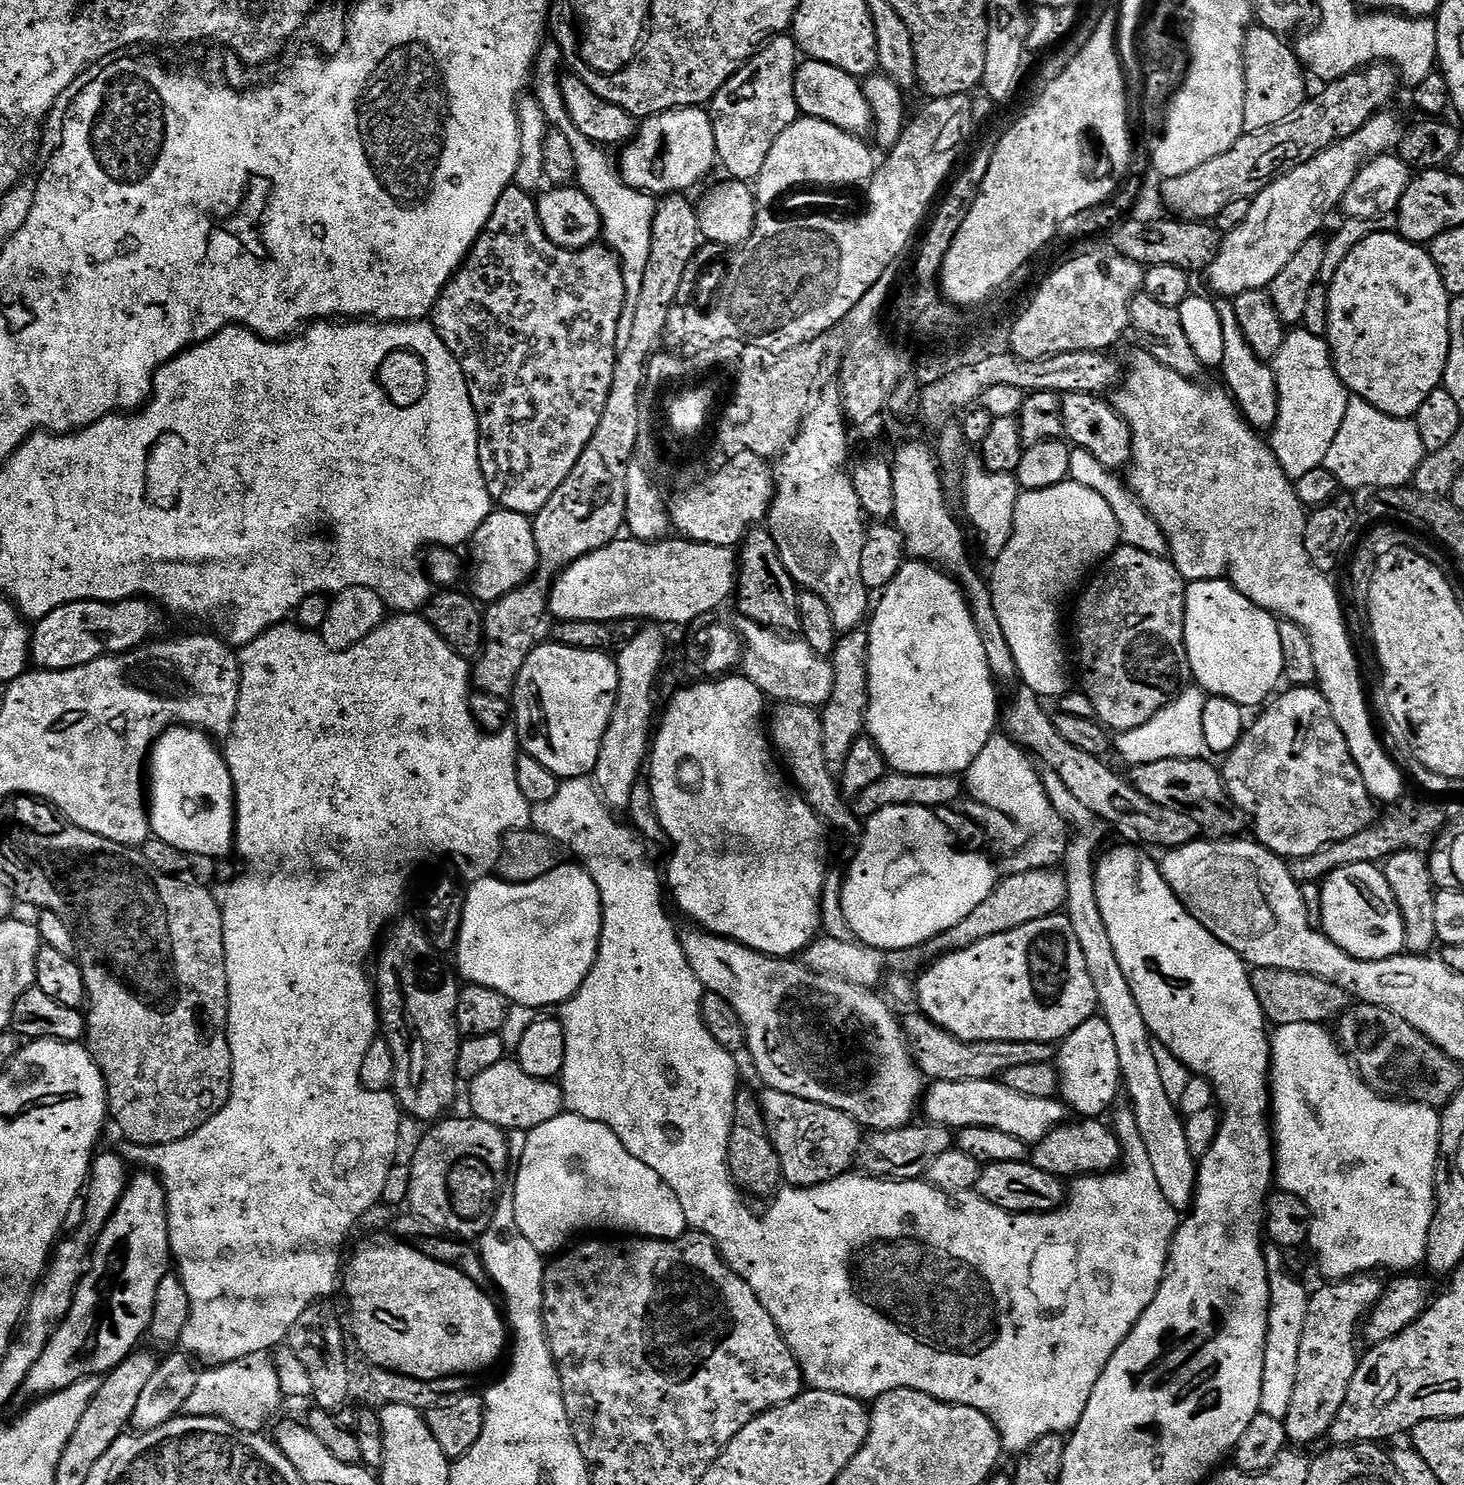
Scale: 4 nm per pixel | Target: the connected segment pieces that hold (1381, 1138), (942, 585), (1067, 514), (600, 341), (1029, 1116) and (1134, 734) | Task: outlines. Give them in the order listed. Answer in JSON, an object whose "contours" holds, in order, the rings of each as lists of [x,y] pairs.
{"contours":[[[[1294,1022],[1281,1024],[1271,1033],[1270,1043],[1270,1128],[1274,1133],[1274,1184],[1279,1191],[1289,1192],[1308,1205],[1310,1223],[1307,1247],[1316,1255],[1316,1264],[1325,1281],[1347,1280],[1357,1274],[1372,1274],[1376,1268],[1393,1268],[1400,1274],[1412,1270],[1416,1263],[1425,1259],[1428,1250],[1430,1222],[1436,1213],[1438,1172],[1440,1160],[1440,1112],[1425,1104],[1414,1104],[1380,1095],[1360,1079],[1359,1072],[1344,1055],[1335,1035],[1323,1024]]],[[[923,560],[905,562],[898,570],[898,574],[888,587],[883,589],[880,605],[875,605],[867,625],[868,633],[868,719],[866,721],[867,735],[880,747],[884,755],[885,765],[891,771],[905,772],[906,774],[938,774],[939,776],[955,776],[967,773],[968,767],[982,754],[982,746],[990,742],[998,728],[998,708],[996,712],[996,691],[998,685],[990,670],[990,662],[986,662],[986,649],[982,647],[982,638],[978,638],[978,626],[972,617],[968,605],[968,597],[964,589],[948,575],[947,572]]],[[[1069,478],[1046,490],[1021,491],[1017,495],[1010,540],[1006,542],[1006,550],[1002,550],[1000,557],[991,565],[990,587],[994,614],[998,614],[998,626],[1002,626],[1010,654],[1014,654],[1019,679],[1023,687],[1037,696],[1060,698],[1069,691],[1068,656],[1064,653],[1064,632],[1060,629],[1064,603],[1072,591],[1075,593],[1085,583],[1084,572],[1091,573],[1121,544],[1118,518],[1114,518],[1110,505],[1100,495],[1094,494],[1094,490],[1089,490],[1074,479]]],[[[513,186],[505,190],[502,198],[498,198],[498,206],[494,206],[494,214],[490,214],[490,222],[486,222],[482,234],[476,239],[476,244],[468,251],[468,256],[456,271],[456,275],[444,287],[430,313],[432,327],[436,329],[442,342],[446,342],[454,358],[458,358],[462,366],[462,374],[468,383],[470,398],[480,427],[478,458],[493,505],[506,511],[513,511],[514,514],[535,517],[536,513],[542,510],[542,506],[546,506],[546,502],[554,498],[554,490],[558,490],[558,486],[562,486],[562,482],[570,478],[570,470],[578,466],[578,458],[582,458],[582,450],[586,450],[590,438],[594,438],[594,430],[598,430],[598,422],[602,422],[602,414],[606,410],[606,398],[610,398],[610,386],[614,382],[614,366],[618,355],[615,342],[625,298],[623,270],[620,268],[619,258],[610,247],[597,242],[590,248],[579,250],[560,248],[554,242],[550,242],[550,238],[542,230],[533,193],[524,192],[521,188]]],[[[999,1079],[978,1082],[935,1081],[923,1093],[922,1112],[928,1115],[925,1117],[933,1124],[945,1124],[953,1130],[986,1126],[990,1130],[1002,1130],[1002,1134],[1014,1134],[1014,1138],[1023,1140],[1029,1146],[1046,1138],[1046,1134],[1059,1128],[1066,1120],[1066,1108],[1059,1099],[1026,1098],[1026,1094],[1017,1094]]],[[[1185,687],[1175,700],[1170,701],[1162,710],[1158,710],[1158,714],[1150,718],[1150,722],[1134,730],[1119,733],[1120,748],[1128,752],[1129,765],[1162,762],[1166,758],[1198,760],[1205,755],[1206,738],[1202,738],[1202,710],[1206,696],[1199,687],[1191,687]]]]}

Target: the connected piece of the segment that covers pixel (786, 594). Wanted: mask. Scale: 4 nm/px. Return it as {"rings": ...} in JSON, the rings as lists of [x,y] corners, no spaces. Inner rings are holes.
{"rings":[[[753,530],[744,537],[738,548],[738,571],[734,601],[740,607],[740,616],[752,620],[763,628],[774,628],[781,634],[796,634],[800,630],[798,598],[800,592],[795,580],[782,566],[778,546],[767,530]]]}

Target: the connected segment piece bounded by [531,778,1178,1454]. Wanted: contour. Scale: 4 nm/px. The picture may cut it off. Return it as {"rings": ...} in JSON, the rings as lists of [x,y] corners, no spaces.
{"rings":[[[581,778],[579,780],[563,781],[558,790],[558,794],[554,794],[554,798],[550,798],[550,802],[542,802],[535,805],[532,809],[531,827],[537,832],[541,832],[544,836],[551,836],[556,841],[561,849],[569,848],[573,852],[575,859],[586,869],[590,874],[590,878],[594,880],[600,895],[600,905],[604,913],[602,914],[602,930],[600,931],[600,945],[598,946],[598,954],[594,966],[590,970],[590,974],[586,974],[586,978],[582,982],[582,986],[576,991],[573,996],[565,1000],[558,1008],[558,1019],[560,1025],[564,1027],[566,1034],[566,1062],[564,1063],[564,1071],[558,1077],[558,1083],[564,1089],[564,1107],[569,1112],[573,1112],[576,1116],[586,1118],[590,1122],[602,1122],[602,1126],[606,1126],[610,1130],[614,1130],[614,1134],[618,1134],[618,1142],[622,1142],[622,1146],[626,1146],[626,1150],[630,1154],[634,1154],[634,1158],[638,1158],[638,1162],[646,1162],[646,1166],[650,1166],[650,1170],[654,1170],[654,1174],[658,1174],[660,1180],[666,1182],[666,1186],[670,1186],[670,1190],[674,1190],[674,1194],[678,1198],[678,1202],[682,1202],[682,1210],[688,1219],[689,1229],[695,1230],[697,1233],[703,1234],[707,1239],[711,1240],[716,1245],[716,1251],[720,1253],[720,1257],[724,1260],[729,1268],[732,1268],[744,1280],[745,1284],[750,1286],[750,1290],[758,1298],[758,1302],[762,1302],[764,1309],[770,1314],[770,1318],[774,1318],[774,1322],[778,1326],[778,1330],[784,1336],[784,1340],[788,1344],[788,1349],[791,1350],[800,1361],[800,1372],[804,1376],[805,1385],[809,1389],[817,1388],[818,1390],[830,1390],[834,1394],[846,1394],[847,1396],[854,1396],[856,1400],[871,1402],[877,1396],[886,1394],[895,1388],[918,1388],[922,1394],[933,1396],[936,1400],[943,1400],[945,1404],[961,1404],[962,1406],[970,1406],[974,1410],[978,1410],[982,1414],[986,1414],[994,1422],[994,1426],[1000,1435],[1000,1443],[1005,1449],[1008,1448],[1015,1454],[1023,1454],[1038,1438],[1042,1438],[1046,1434],[1054,1434],[1055,1432],[1061,1434],[1071,1433],[1073,1428],[1078,1426],[1078,1422],[1082,1418],[1082,1414],[1086,1410],[1086,1402],[1090,1402],[1090,1394],[1094,1390],[1094,1386],[1098,1382],[1098,1378],[1102,1374],[1102,1370],[1110,1362],[1110,1358],[1114,1354],[1114,1350],[1118,1350],[1118,1346],[1130,1334],[1130,1330],[1138,1322],[1138,1318],[1146,1310],[1146,1306],[1150,1306],[1150,1302],[1154,1302],[1154,1294],[1158,1294],[1158,1286],[1164,1277],[1164,1271],[1168,1265],[1168,1253],[1172,1247],[1172,1236],[1178,1227],[1178,1213],[1176,1209],[1170,1206],[1170,1202],[1166,1202],[1166,1194],[1162,1194],[1162,1190],[1158,1187],[1158,1178],[1154,1178],[1154,1168],[1150,1166],[1149,1155],[1146,1154],[1146,1148],[1141,1140],[1141,1135],[1138,1134],[1136,1126],[1136,1119],[1132,1113],[1131,1107],[1124,1106],[1124,1109],[1116,1116],[1116,1124],[1114,1123],[1114,1131],[1118,1137],[1119,1147],[1122,1149],[1122,1163],[1115,1170],[1109,1170],[1099,1176],[1082,1176],[1071,1181],[1070,1187],[1066,1192],[1066,1199],[1055,1212],[1007,1212],[998,1206],[994,1206],[990,1202],[981,1200],[979,1198],[968,1198],[965,1204],[955,1204],[953,1197],[947,1192],[938,1190],[932,1187],[931,1184],[925,1182],[923,1179],[918,1180],[881,1180],[875,1176],[867,1174],[845,1174],[831,1180],[825,1184],[819,1184],[816,1188],[794,1188],[791,1186],[784,1186],[779,1189],[771,1197],[768,1209],[759,1216],[746,1199],[745,1193],[737,1188],[732,1175],[728,1173],[728,1143],[730,1142],[730,1130],[732,1129],[732,1115],[736,1109],[736,1093],[738,1085],[736,1085],[736,1059],[733,1053],[727,1052],[722,1046],[718,1046],[718,1042],[714,1042],[714,1038],[706,1026],[702,1022],[700,1014],[700,1003],[704,997],[705,990],[698,982],[698,978],[694,974],[694,970],[690,970],[690,962],[686,962],[686,954],[680,945],[680,938],[678,935],[678,928],[672,925],[672,920],[668,917],[668,912],[664,909],[664,900],[660,897],[660,888],[662,892],[662,876],[652,869],[652,864],[648,861],[648,856],[644,853],[646,847],[645,841],[642,839],[639,832],[635,828],[629,826],[627,823],[619,824],[615,820],[616,817],[611,808],[609,808],[603,797],[597,791],[595,783],[591,779]]]}

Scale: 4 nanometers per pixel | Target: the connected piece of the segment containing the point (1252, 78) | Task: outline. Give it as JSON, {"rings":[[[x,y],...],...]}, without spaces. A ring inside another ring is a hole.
{"rings":[[[1253,26],[1244,39],[1244,81],[1246,82],[1245,133],[1255,134],[1258,130],[1275,124],[1283,124],[1296,115],[1304,104],[1305,69],[1296,58],[1291,47],[1283,44],[1281,37],[1269,28]]]}

